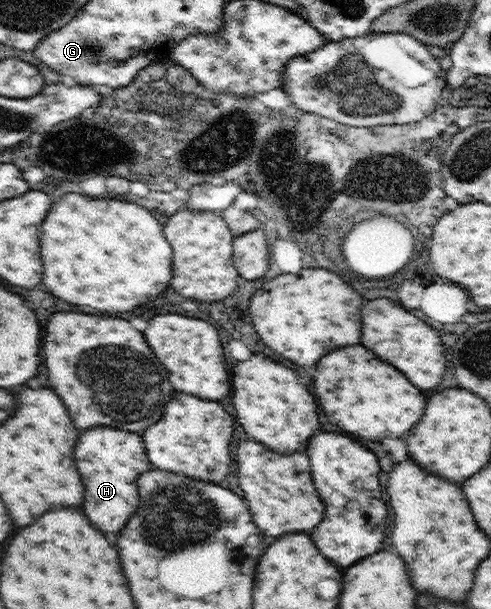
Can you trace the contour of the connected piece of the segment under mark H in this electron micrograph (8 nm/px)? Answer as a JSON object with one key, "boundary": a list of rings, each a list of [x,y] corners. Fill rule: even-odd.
{"boundary":[[[94,427],[80,435],[76,443],[76,467],[84,483],[84,511],[90,523],[104,533],[118,533],[128,517],[138,509],[136,477],[146,473],[150,463],[142,437],[114,427]]]}

